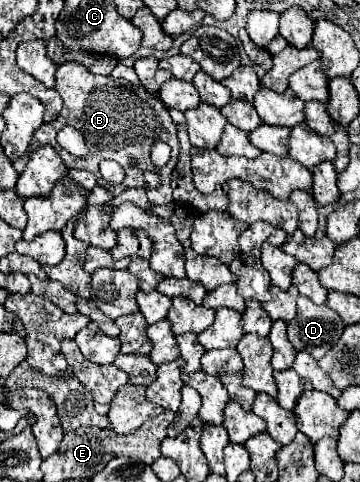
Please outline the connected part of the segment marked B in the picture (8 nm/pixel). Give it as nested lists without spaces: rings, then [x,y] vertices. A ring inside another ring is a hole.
[[[65,62],[57,68],[57,86],[55,86],[55,90],[63,98],[63,110],[53,122],[41,124],[35,130],[31,146],[27,150],[29,154],[35,152],[39,146],[49,144],[57,150],[57,154],[63,158],[67,168],[85,168],[85,170],[93,172],[97,176],[97,184],[107,184],[109,186],[107,190],[111,190],[113,194],[119,194],[125,188],[143,186],[147,190],[147,198],[149,198],[151,204],[169,204],[173,200],[169,180],[171,180],[171,172],[177,164],[177,154],[179,154],[177,128],[175,128],[175,122],[171,120],[165,104],[157,98],[157,94],[151,94],[145,88],[129,84],[125,80],[115,80],[111,76],[95,76],[79,62]],[[67,124],[77,128],[82,133],[87,146],[91,148],[89,156],[75,158],[57,144],[55,136]],[[157,138],[171,146],[171,160],[163,168],[155,168],[151,158],[149,158],[149,150],[151,150],[151,146],[155,144]],[[133,158],[137,160],[135,168],[131,168]],[[101,160],[117,160],[125,170],[125,180],[121,184],[105,182],[99,174],[99,162]],[[143,170],[159,170],[161,186],[159,188],[147,188],[147,184],[143,180]]]

